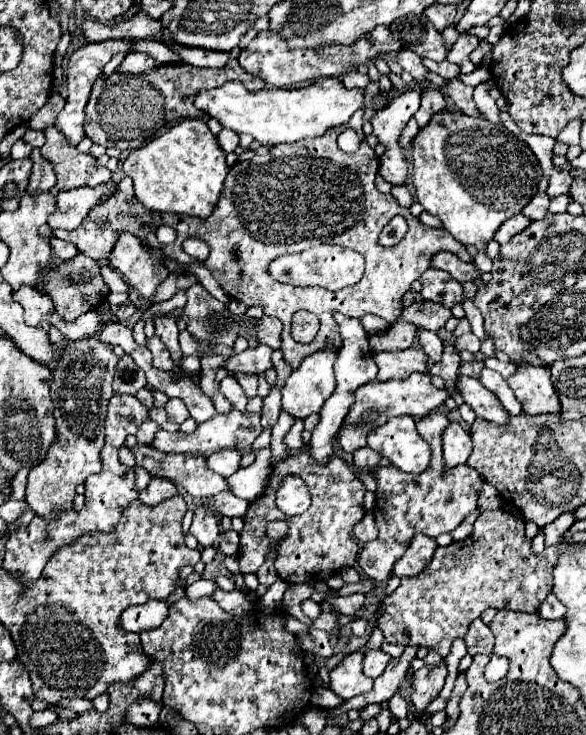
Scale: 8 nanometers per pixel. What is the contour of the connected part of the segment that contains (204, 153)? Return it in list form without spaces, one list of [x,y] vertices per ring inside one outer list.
[[[185,119],[145,147],[129,153],[123,171],[133,179],[135,197],[147,209],[207,219],[219,201],[229,165],[225,163],[225,151],[219,147],[207,123],[201,119]]]

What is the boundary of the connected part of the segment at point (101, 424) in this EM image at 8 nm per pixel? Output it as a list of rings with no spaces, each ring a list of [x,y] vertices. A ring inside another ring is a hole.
[[[85,337],[85,339],[79,339],[79,341],[69,341],[63,347],[61,357],[55,361],[53,383],[51,383],[51,399],[53,399],[53,405],[55,405],[53,417],[57,421],[59,441],[57,441],[57,445],[53,445],[53,449],[49,449],[45,461],[39,463],[37,467],[33,467],[29,477],[27,477],[27,497],[25,497],[25,501],[29,503],[29,507],[35,513],[41,513],[43,517],[49,517],[49,513],[55,507],[71,509],[77,485],[85,483],[85,479],[89,475],[101,473],[101,469],[103,469],[101,449],[105,445],[105,417],[107,417],[109,397],[113,395],[111,383],[113,383],[117,361],[119,359],[115,357],[113,347],[111,345],[101,345],[101,341],[97,341],[97,337]]]

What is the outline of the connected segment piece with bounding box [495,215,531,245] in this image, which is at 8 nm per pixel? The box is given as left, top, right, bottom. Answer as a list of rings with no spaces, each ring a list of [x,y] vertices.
[[[517,215],[517,217],[511,217],[511,219],[507,219],[501,227],[499,227],[499,239],[495,237],[495,241],[499,241],[499,245],[503,245],[503,243],[507,243],[513,235],[517,235],[521,229],[525,229],[525,225],[529,225],[531,223],[531,219],[529,217],[525,217],[525,215]]]

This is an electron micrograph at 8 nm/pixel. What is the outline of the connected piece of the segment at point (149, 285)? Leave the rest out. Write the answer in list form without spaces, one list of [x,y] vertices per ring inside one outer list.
[[[119,233],[115,247],[109,253],[109,265],[121,273],[127,285],[135,287],[143,299],[149,299],[157,285],[169,277],[169,271],[159,261],[161,251],[151,251],[131,233]]]

